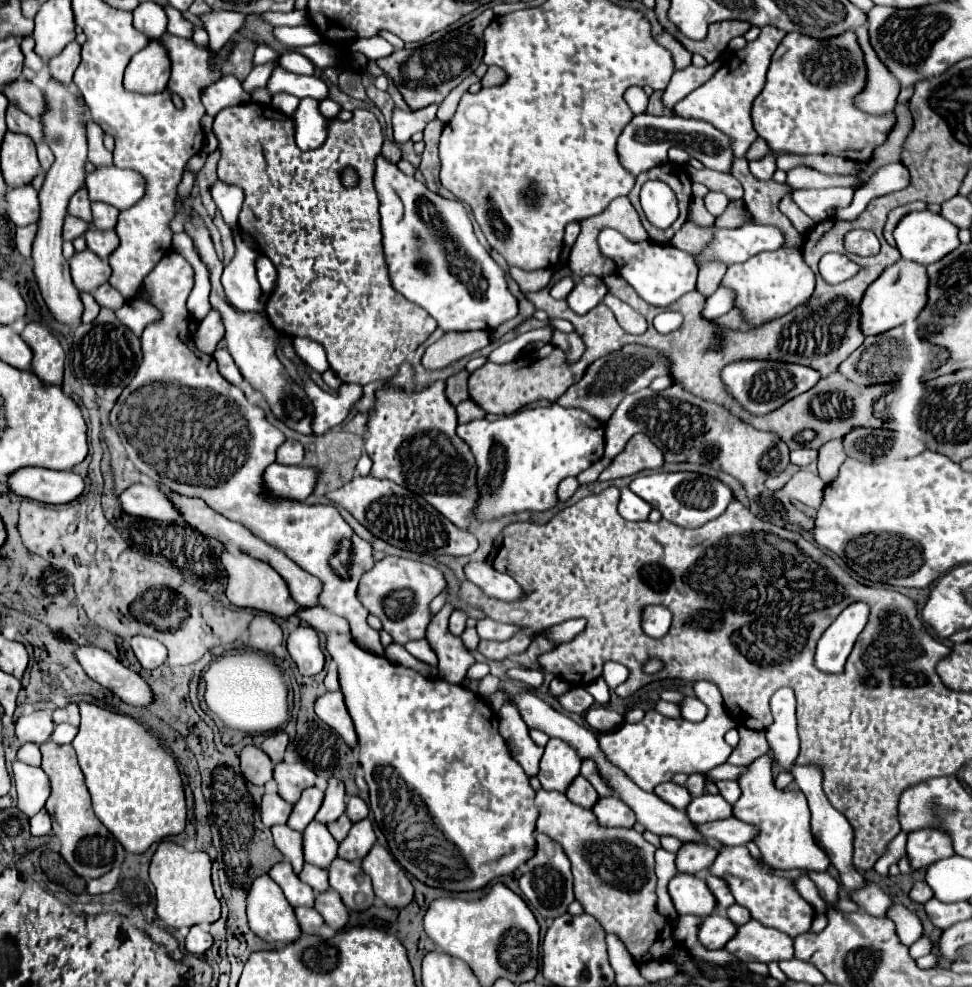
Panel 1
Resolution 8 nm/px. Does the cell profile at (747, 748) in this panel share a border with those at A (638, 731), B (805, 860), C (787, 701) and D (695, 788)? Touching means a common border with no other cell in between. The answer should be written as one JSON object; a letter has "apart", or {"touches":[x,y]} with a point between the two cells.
{"A":{"touches":[729,754]},"B":{"touches":[756,759]},"C":{"touches":[766,740]},"D":"apart"}

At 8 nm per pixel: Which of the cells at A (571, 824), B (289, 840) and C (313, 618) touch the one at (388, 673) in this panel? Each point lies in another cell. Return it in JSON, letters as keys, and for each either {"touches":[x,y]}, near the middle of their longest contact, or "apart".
{"A":{"touches":[537,811]},"B":"apart","C":{"touches":[339,633]}}

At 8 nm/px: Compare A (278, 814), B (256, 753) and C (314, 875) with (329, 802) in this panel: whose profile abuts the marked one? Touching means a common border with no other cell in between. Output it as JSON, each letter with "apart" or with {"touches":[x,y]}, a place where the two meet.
{"A":"apart","B":"apart","C":"apart"}

